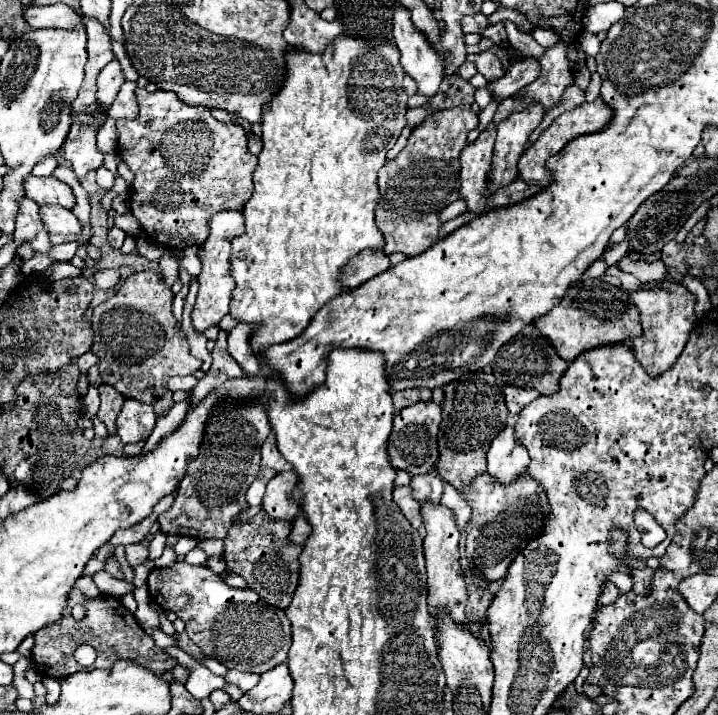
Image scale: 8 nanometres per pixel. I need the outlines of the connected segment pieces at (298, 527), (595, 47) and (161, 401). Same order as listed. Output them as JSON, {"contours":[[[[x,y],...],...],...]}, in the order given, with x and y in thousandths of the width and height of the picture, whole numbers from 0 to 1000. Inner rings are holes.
{"contours":[[[[418,719],[415,724],[409,724],[409,730],[407,730],[407,741],[404,741],[404,755],[409,758],[409,761],[415,761],[415,764],[421,764],[423,758],[426,758],[426,752],[432,750],[432,733],[426,730],[426,724]]],[[[811,45],[806,53],[806,64],[816,77],[829,80],[836,70],[837,59],[829,48]]],[[[206,378],[178,386],[167,406],[148,422],[136,425],[128,439],[131,481],[128,492],[136,498],[139,529],[159,540],[170,554],[209,565],[220,582],[231,582],[231,531],[240,526],[270,523],[281,506],[265,498],[259,470],[245,464],[240,442],[240,406],[228,392]],[[148,439],[148,476],[139,464],[142,442]]]]}

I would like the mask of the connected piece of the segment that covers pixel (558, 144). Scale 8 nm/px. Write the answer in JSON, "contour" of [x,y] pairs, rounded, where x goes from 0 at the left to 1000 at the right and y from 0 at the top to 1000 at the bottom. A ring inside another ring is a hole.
{"contour":[[[830,137],[827,143],[813,143],[797,154],[788,154],[786,159],[780,159],[755,187],[752,193],[730,210],[730,215],[724,218],[724,227],[721,227],[721,249],[730,252],[733,257],[741,257],[741,260],[760,260],[766,257],[766,243],[760,238],[760,224],[772,215],[777,215],[797,193],[808,190],[808,187],[819,187],[819,185],[830,185],[830,182],[838,182],[838,176],[847,173],[852,162],[852,154],[836,140]]]}

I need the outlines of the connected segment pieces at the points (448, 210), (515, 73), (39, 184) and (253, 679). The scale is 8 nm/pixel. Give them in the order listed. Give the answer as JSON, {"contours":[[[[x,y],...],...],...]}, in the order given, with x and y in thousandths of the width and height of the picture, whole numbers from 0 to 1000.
{"contours":[[[[641,277],[616,294],[616,308],[618,308],[618,310],[624,310],[624,308],[635,305],[638,299],[643,299],[649,292],[650,288],[648,280]]],[[[730,81],[730,84],[719,84],[699,109],[680,115],[677,126],[685,131],[685,137],[691,143],[699,143],[702,137],[719,131],[721,126],[727,126],[727,120],[738,117],[752,101],[752,92],[744,81]]],[[[39,246],[33,255],[33,266],[36,266],[36,274],[45,277],[53,288],[81,285],[86,291],[100,294],[106,285],[106,274],[100,263],[84,255],[78,246],[67,246],[67,249]]],[[[320,937],[315,945],[315,954],[318,957],[329,957],[331,962],[337,962],[340,968],[343,965],[348,965],[357,954],[359,954],[359,948],[362,948],[362,943],[345,943],[345,940],[331,940],[331,937]]]]}

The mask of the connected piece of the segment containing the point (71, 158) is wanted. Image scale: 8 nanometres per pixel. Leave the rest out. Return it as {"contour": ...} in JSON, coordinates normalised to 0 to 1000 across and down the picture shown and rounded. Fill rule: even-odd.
{"contour":[[[131,145],[120,159],[109,165],[106,173],[100,173],[97,187],[92,190],[86,221],[100,232],[109,252],[114,252],[125,238],[139,235],[145,227],[145,215],[136,215],[134,207],[134,187],[145,171],[148,157],[139,151],[139,145]]]}

